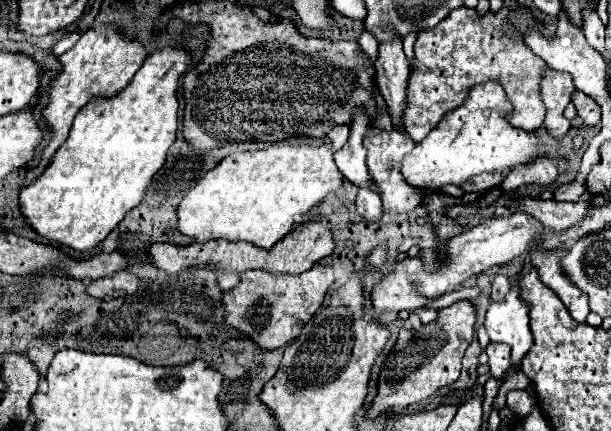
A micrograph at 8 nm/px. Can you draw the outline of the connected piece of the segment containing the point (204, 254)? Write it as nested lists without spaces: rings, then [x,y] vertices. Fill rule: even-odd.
[[[312,220],[304,226],[294,228],[284,240],[280,240],[270,250],[252,246],[248,242],[228,242],[228,240],[212,240],[212,242],[194,242],[188,246],[154,242],[146,250],[150,264],[164,270],[166,274],[180,274],[190,268],[208,268],[212,272],[230,272],[244,274],[246,270],[264,270],[268,274],[302,274],[310,270],[318,260],[330,256],[334,250],[332,230],[326,220]]]

